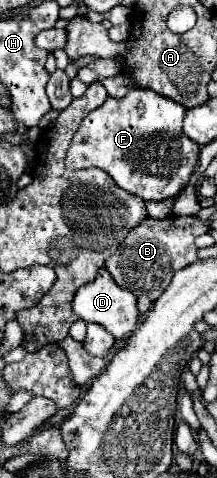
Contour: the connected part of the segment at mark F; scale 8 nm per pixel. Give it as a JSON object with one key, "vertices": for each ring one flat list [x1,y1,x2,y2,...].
{"vertices":[[132,89,122,99,108,97,102,107,80,123,66,153,68,169,98,167,106,171,118,187,144,201,164,201,176,197,190,181,198,165,200,147,182,133,186,109,152,89]]}

